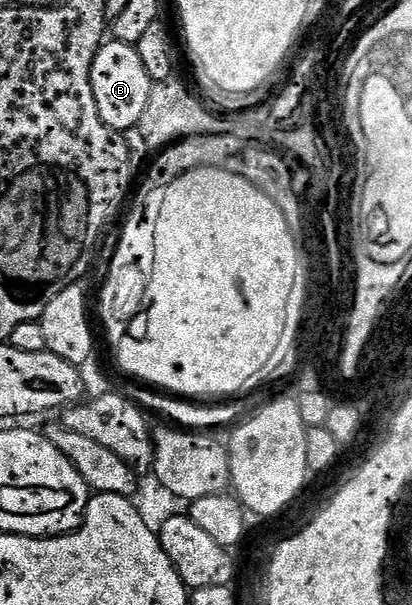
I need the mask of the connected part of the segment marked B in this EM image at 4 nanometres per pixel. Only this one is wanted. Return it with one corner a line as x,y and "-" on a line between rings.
114,40
104,41
93,60
91,83
93,100
97,100
97,112
101,120
114,130
134,131
141,120
141,112
145,112
145,104
149,104
153,85
149,72
145,72
138,46

